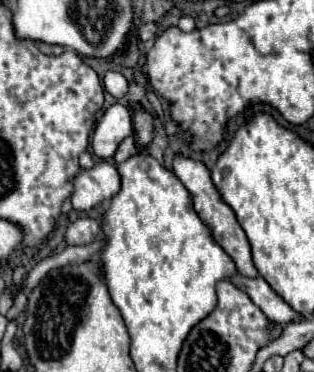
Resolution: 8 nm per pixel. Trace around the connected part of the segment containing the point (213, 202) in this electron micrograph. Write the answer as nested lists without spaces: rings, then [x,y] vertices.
[[[176,157],[174,159],[174,173],[176,177],[182,181],[182,185],[188,189],[188,193],[192,195],[192,203],[194,203],[194,211],[200,215],[200,219],[210,227],[212,231],[212,237],[214,241],[232,257],[232,261],[236,263],[236,269],[246,275],[246,277],[256,277],[258,271],[252,263],[252,255],[250,255],[250,243],[248,239],[244,237],[244,229],[240,227],[240,223],[236,221],[236,215],[234,211],[220,199],[212,179],[210,179],[210,171],[198,163],[198,161],[192,161],[192,159],[184,159],[184,157]]]

